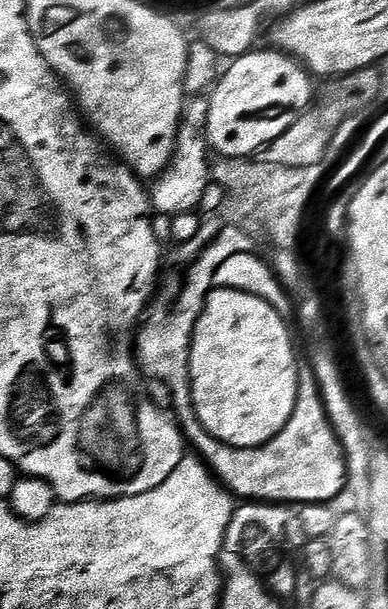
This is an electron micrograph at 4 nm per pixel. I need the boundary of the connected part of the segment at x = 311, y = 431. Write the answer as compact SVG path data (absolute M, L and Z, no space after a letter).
M184 358L182 373L168 371L157 382L170 390L170 399L174 402L173 414L187 444L199 451L195 452L231 496L239 500L242 498L242 501L261 501L271 505L329 504L334 501L330 499L336 498L342 486L348 483L346 455L330 424L317 377L308 373L299 372L296 409L288 425L284 425L284 429L280 429L280 433L276 433L276 437L262 447L233 447L212 437L212 433L204 429L194 408L190 388L190 358Z

